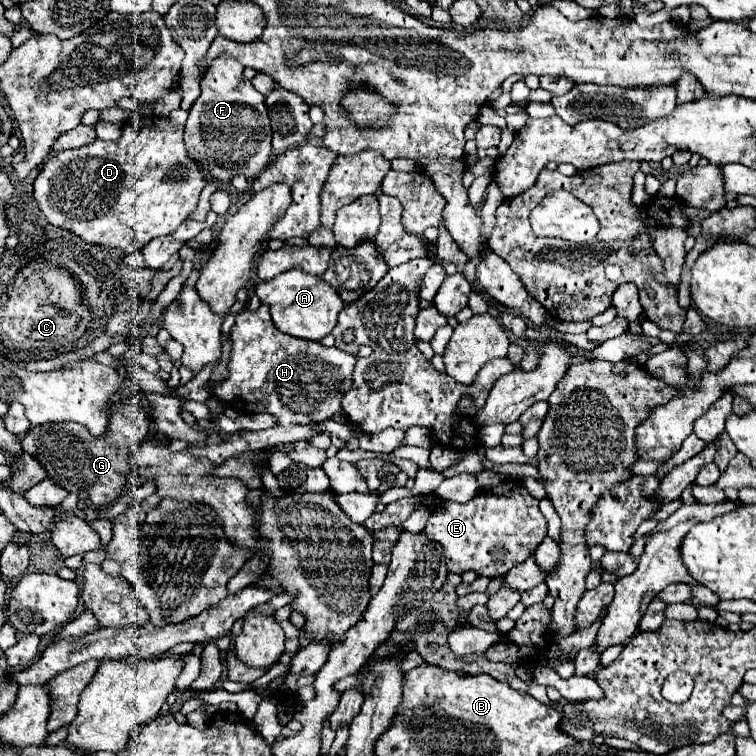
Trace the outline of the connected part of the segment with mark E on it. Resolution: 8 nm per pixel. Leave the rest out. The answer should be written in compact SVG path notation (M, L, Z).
M503 481L497 487L489 487L479 491L471 501L467 503L447 503L441 511L433 513L423 529L429 539L437 541L443 545L445 551L445 565L451 573L465 573L465 571L475 571L477 575L485 575L489 579L493 577L503 577L511 567L517 563L523 563L543 541L547 535L547 519L539 511L539 499L531 497L527 489L521 483L513 481Z

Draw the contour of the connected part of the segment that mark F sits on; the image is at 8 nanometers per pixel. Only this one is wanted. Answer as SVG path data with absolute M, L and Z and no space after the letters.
M221 55L217 61L213 61L207 69L207 73L201 77L201 95L189 109L189 117L185 121L185 147L199 165L203 165L203 173L207 179L213 179L221 185L229 185L235 175L245 175L249 179L259 177L263 169L273 161L271 157L271 125L269 115L265 107L265 97L251 85L249 79L243 75L243 65L235 61L233 57Z

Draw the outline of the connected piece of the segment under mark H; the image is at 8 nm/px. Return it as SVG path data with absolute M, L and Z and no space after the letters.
M261 305L257 311L239 311L235 315L235 325L231 327L229 337L233 349L227 365L227 377L213 387L213 395L227 407L235 409L241 415L269 413L277 417L277 425L321 423L325 419L331 419L335 411L341 411L341 397L347 389L351 389L351 373L357 361L355 355L337 347L325 347L319 341L303 341L277 331L267 305Z

